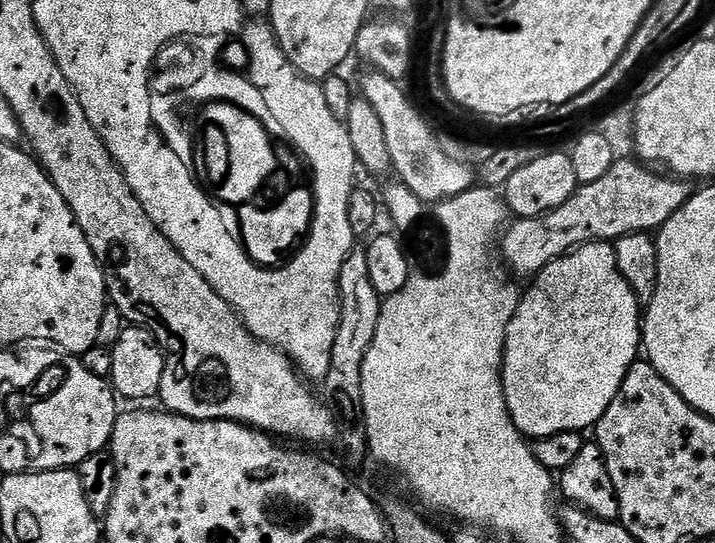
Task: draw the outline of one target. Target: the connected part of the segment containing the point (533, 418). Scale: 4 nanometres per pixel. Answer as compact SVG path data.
M597 242L595 244L582 244L579 248L573 248L572 251L567 252L564 256L559 256L554 262L550 262L544 269L534 277L532 284L521 295L520 305L514 314L514 318L510 322L510 330L506 330L506 346L504 347L504 397L506 398L506 406L510 410L510 418L514 418L514 426L518 426L518 430L529 441L535 442L542 438L550 438L550 434L562 434L563 432L578 432L583 433L584 428L588 430L595 429L596 423L602 418L602 414L606 414L606 410L610 406L610 402L614 402L614 398L618 394L618 390L622 390L622 382L626 378L626 374L630 370L630 366L635 364L642 352L642 305L640 299L634 294L634 290L630 286L630 282L626 282L626 278L622 278L622 274L618 270L618 258L616 257L615 247L608 242Z

